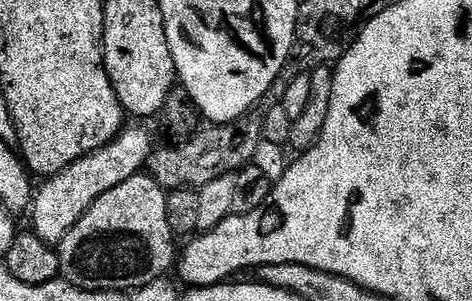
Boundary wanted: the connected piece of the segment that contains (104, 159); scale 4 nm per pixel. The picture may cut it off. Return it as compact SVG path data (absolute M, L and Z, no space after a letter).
M121 130L113 142L95 150L74 164L66 167L61 174L53 174L47 179L44 187L35 191L30 207L32 214L31 233L37 234L42 240L58 244L82 220L84 213L110 188L118 188L122 180L130 180L135 174L141 173L148 165L148 157L152 155L154 143L144 130Z

